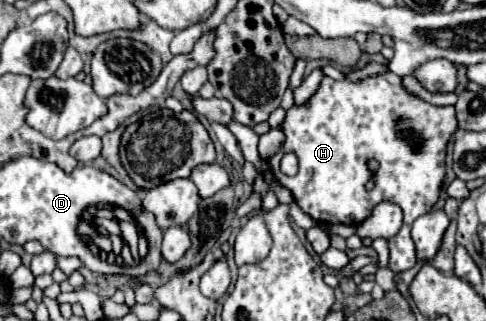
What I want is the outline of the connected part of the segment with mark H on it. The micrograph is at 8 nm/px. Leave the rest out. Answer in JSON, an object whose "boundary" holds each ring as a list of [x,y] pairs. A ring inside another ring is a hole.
{"boundary":[[[372,62],[362,70],[348,72],[344,80],[324,78],[318,92],[308,102],[304,102],[302,106],[292,106],[286,112],[286,118],[282,122],[284,142],[282,142],[280,150],[272,158],[268,158],[268,164],[270,164],[274,178],[282,186],[292,190],[292,196],[298,202],[298,206],[306,214],[310,214],[316,222],[342,222],[342,224],[356,226],[368,218],[370,210],[376,204],[380,204],[384,200],[398,204],[404,212],[404,224],[402,224],[402,230],[394,238],[388,240],[390,242],[388,268],[394,272],[404,272],[416,264],[416,248],[414,248],[414,242],[410,236],[412,222],[418,216],[430,212],[438,200],[440,186],[444,180],[446,144],[450,140],[450,134],[458,128],[458,122],[456,122],[454,106],[440,108],[440,106],[432,106],[432,104],[412,96],[410,92],[406,92],[402,88],[400,78],[386,70],[388,70],[386,64]],[[410,134],[416,134],[418,140],[410,140]],[[288,150],[296,152],[300,158],[300,168],[294,178],[282,174],[280,166],[278,166],[282,154],[286,154]],[[370,158],[376,158],[380,162],[380,168],[378,168],[376,186],[374,186],[374,190],[368,192],[366,182],[370,178],[370,170],[368,170],[366,162]]]}

